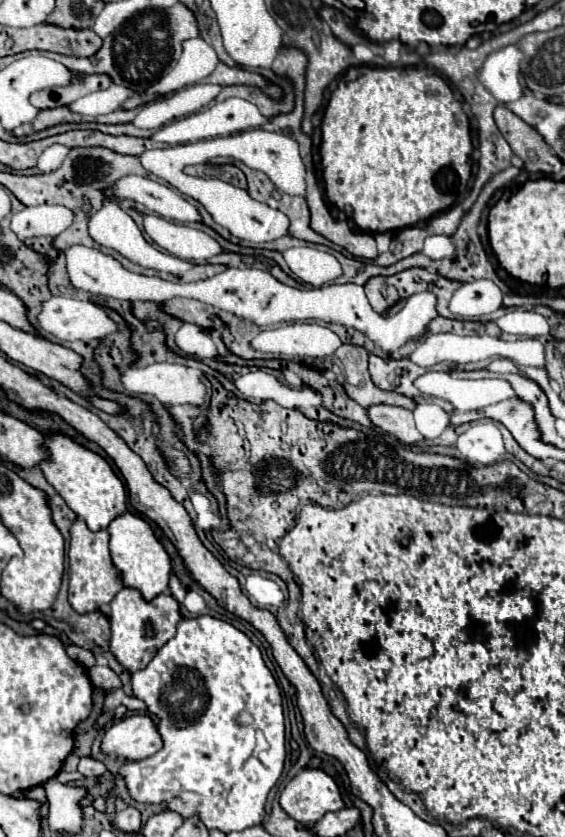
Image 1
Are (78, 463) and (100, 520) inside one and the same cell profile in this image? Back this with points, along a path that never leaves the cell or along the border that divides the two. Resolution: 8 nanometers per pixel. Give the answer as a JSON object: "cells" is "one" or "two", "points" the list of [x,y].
{"cells":"one","points":[[93,487],[102,507]]}

